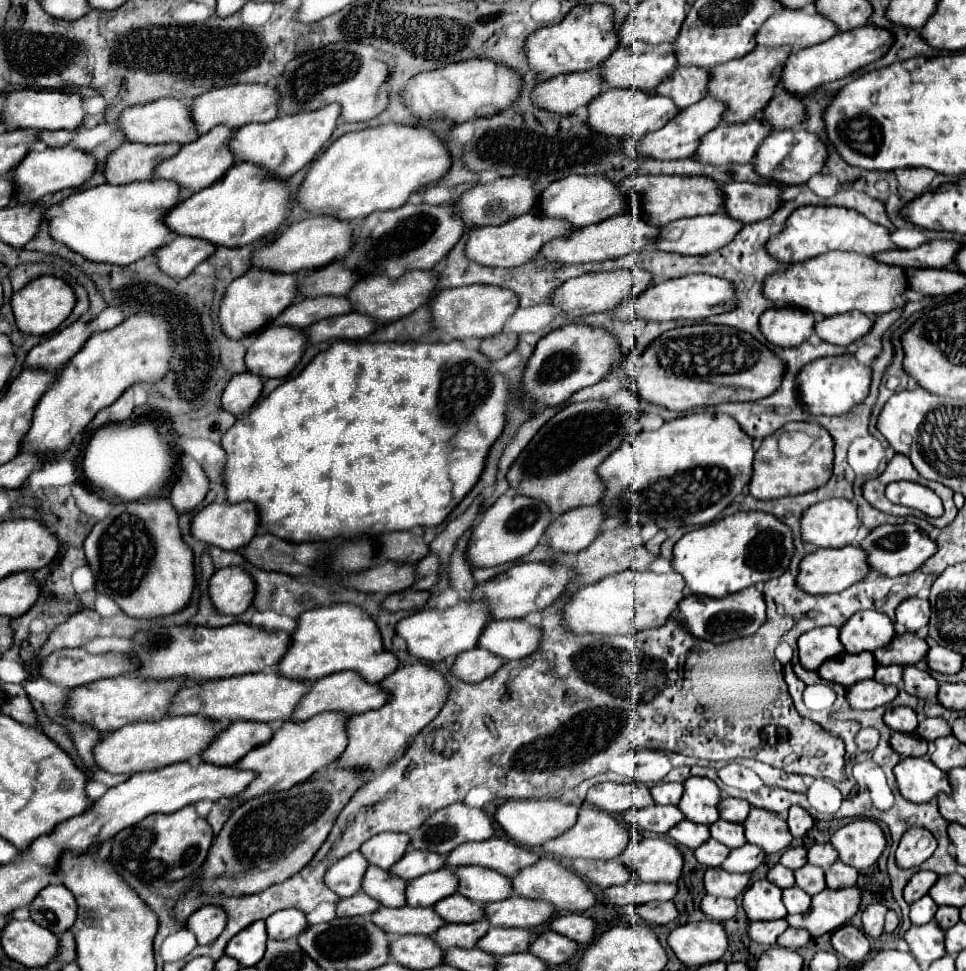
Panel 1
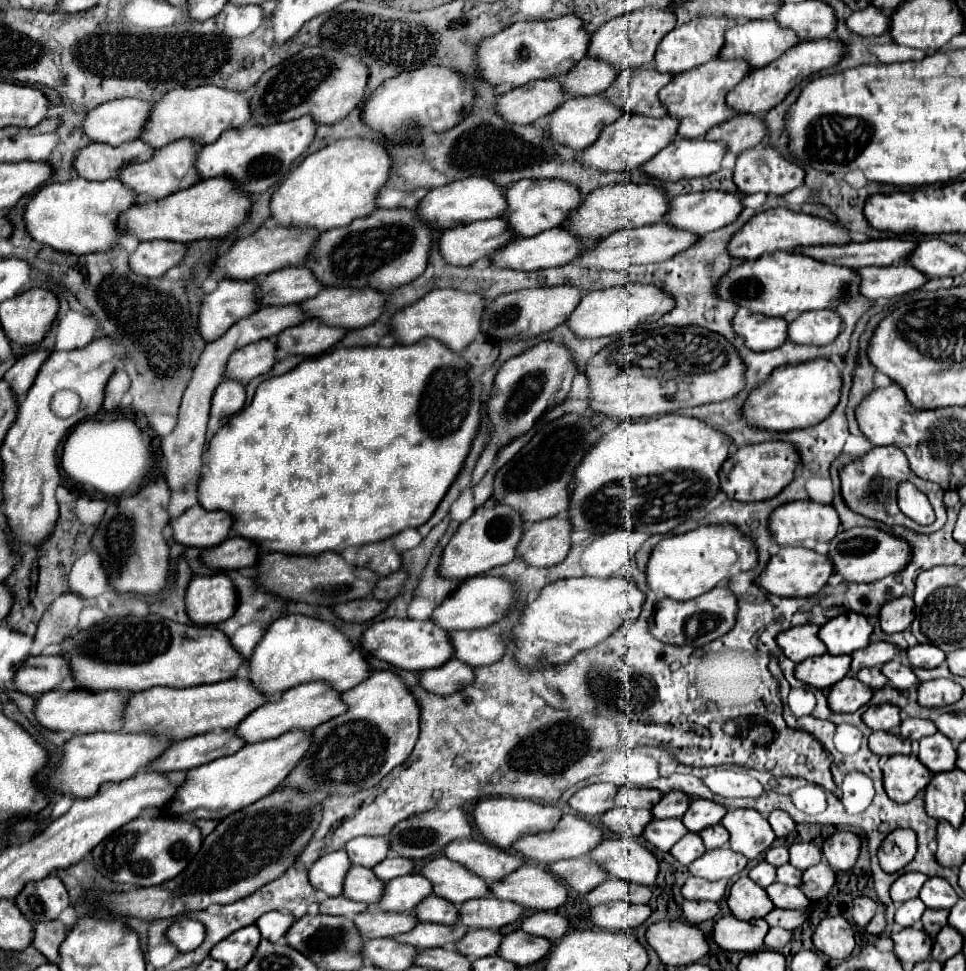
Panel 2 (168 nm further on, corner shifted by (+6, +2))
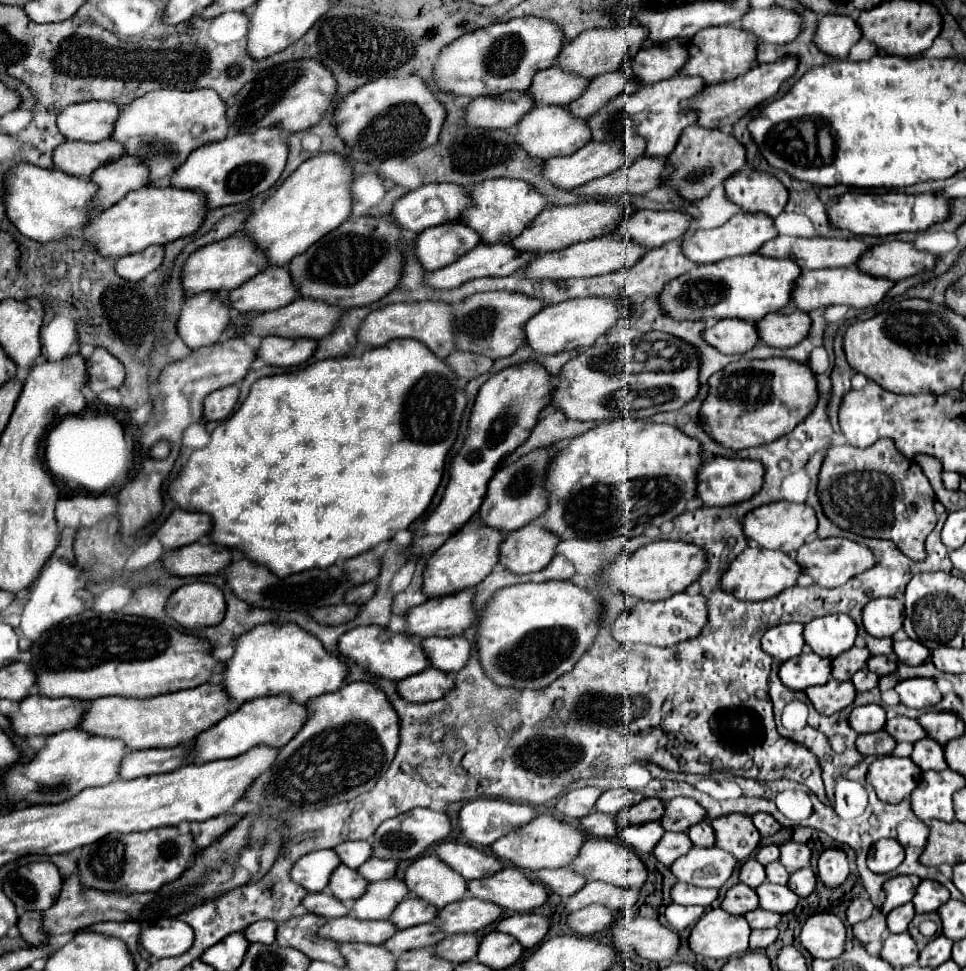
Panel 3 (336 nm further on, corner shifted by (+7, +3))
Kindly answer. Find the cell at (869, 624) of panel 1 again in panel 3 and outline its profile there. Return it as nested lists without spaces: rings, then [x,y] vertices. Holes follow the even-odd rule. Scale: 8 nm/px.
[[[848,615],[820,617],[804,627],[806,645],[820,657],[836,657],[852,649],[856,635],[858,627]]]

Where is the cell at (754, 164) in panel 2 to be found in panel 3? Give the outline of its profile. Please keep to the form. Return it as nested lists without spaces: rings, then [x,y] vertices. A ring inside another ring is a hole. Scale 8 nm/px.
[[[742,169],[740,173],[730,175],[724,185],[726,197],[740,205],[746,213],[762,211],[776,217],[780,211],[784,211],[790,197],[782,181],[758,169]]]

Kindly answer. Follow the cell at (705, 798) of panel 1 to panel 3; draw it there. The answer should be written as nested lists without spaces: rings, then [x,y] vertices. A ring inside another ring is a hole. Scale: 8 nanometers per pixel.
[[[658,797],[644,799],[638,805],[632,805],[620,813],[620,829],[624,829],[626,825],[634,825],[634,823],[658,821],[662,819],[664,811],[666,811],[666,803],[662,799]]]

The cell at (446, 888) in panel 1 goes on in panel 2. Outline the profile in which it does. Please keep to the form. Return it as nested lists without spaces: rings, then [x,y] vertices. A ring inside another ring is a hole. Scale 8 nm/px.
[[[409,874],[395,880],[389,880],[385,884],[383,896],[377,902],[377,908],[381,912],[407,912],[413,910],[425,896],[431,894],[431,884],[421,874]]]

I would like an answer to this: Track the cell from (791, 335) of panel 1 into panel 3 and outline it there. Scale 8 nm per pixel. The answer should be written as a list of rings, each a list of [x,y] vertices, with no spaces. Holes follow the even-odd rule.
[[[720,319],[714,327],[704,331],[704,339],[726,355],[748,353],[760,343],[756,323],[740,319]]]

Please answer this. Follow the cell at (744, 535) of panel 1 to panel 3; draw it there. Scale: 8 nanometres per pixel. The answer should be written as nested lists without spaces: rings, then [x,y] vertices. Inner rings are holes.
[[[658,539],[634,553],[622,555],[608,571],[602,573],[602,581],[618,591],[628,593],[630,597],[638,597],[642,601],[662,601],[672,595],[686,591],[692,583],[700,579],[700,575],[708,569],[706,551],[700,545],[690,545],[686,541]]]

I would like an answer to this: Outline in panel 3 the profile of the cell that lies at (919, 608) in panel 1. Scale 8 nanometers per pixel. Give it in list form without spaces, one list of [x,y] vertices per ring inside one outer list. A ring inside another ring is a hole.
[[[876,599],[870,601],[862,611],[864,627],[874,637],[892,637],[904,621],[904,603],[898,599]]]

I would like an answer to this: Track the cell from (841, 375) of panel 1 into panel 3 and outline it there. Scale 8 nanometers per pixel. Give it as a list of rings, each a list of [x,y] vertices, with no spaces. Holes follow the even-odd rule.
[[[784,357],[732,361],[708,381],[708,399],[704,401],[702,425],[710,437],[728,445],[728,449],[746,449],[768,445],[782,435],[788,435],[802,423],[818,403],[816,373],[806,365]]]

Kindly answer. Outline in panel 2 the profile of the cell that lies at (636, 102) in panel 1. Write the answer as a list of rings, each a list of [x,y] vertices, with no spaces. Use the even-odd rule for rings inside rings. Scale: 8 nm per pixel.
[[[585,96],[585,98],[567,98],[557,110],[553,110],[553,114],[549,114],[549,122],[547,122],[547,130],[549,136],[561,144],[561,146],[569,146],[571,150],[585,150],[589,148],[601,134],[601,130],[607,124],[613,124],[617,118],[621,118],[623,112],[617,110],[617,106],[613,106],[609,100],[601,98],[601,96]]]

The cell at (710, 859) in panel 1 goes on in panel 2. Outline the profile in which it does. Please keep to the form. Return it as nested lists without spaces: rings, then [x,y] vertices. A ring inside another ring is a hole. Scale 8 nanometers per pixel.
[[[685,834],[685,838],[681,838],[671,850],[669,850],[669,854],[677,860],[677,862],[681,862],[681,864],[689,864],[689,862],[693,862],[695,858],[699,858],[701,854],[705,854],[705,846],[701,844],[701,838],[699,838],[699,834]]]

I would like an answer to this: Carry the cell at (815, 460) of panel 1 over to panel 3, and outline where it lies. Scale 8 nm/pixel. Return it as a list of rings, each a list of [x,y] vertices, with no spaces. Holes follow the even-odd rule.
[[[716,457],[700,467],[700,499],[708,507],[734,505],[740,501],[748,501],[750,497],[754,497],[760,491],[762,483],[764,483],[764,473],[766,471],[760,461]]]

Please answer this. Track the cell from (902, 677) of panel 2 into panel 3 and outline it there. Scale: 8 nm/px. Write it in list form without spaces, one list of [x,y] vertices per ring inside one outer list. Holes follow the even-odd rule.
[[[876,655],[868,659],[868,669],[872,669],[878,675],[892,675],[896,671],[896,661],[892,657],[884,657],[884,655]]]

